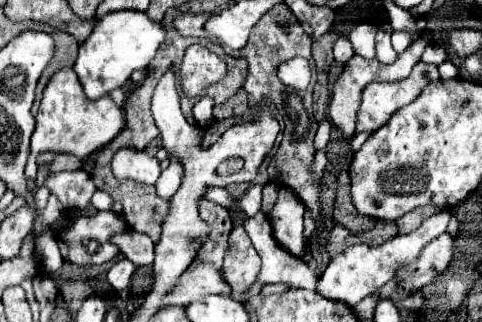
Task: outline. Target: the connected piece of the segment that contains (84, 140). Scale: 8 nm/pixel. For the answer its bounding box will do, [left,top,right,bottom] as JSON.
[31,68,123,158]

